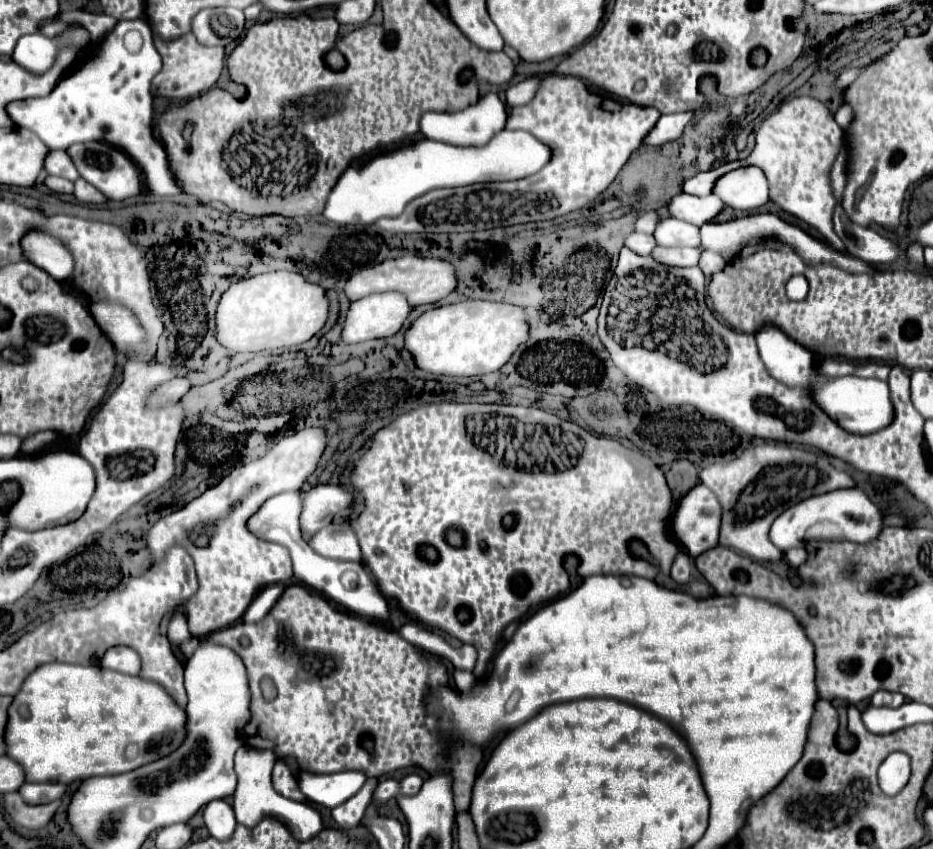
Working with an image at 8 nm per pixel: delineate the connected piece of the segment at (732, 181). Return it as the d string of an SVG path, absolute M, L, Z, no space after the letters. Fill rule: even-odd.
M745 166L725 174L713 194L725 200L729 208L751 212L769 202L769 182L761 168Z

